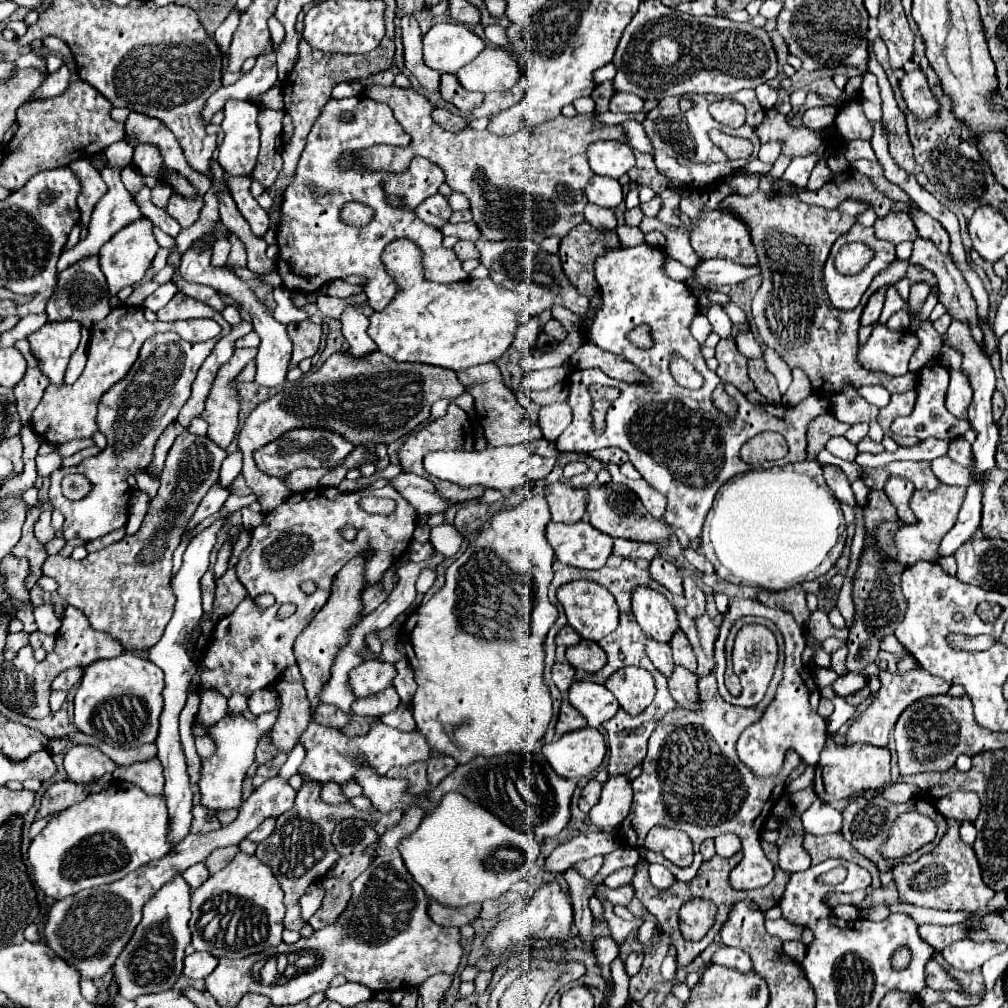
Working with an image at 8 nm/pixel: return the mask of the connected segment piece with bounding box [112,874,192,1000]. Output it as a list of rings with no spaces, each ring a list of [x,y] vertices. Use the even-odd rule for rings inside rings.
[[[178,874],[172,882],[164,884],[154,900],[144,906],[144,916],[134,936],[128,940],[126,948],[120,952],[118,962],[114,962],[114,982],[118,986],[118,994],[134,1000],[140,994],[154,994],[162,990],[170,990],[184,968],[184,948],[190,944],[190,886]]]

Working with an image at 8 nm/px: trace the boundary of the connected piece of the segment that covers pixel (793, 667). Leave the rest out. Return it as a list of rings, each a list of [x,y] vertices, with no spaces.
[[[732,600],[730,604],[730,612],[728,616],[724,618],[724,624],[720,628],[720,638],[716,642],[716,676],[718,676],[718,691],[722,698],[733,705],[741,707],[755,706],[762,700],[760,692],[752,696],[750,692],[750,698],[748,696],[742,696],[742,693],[735,697],[732,696],[726,686],[724,686],[724,668],[726,668],[726,656],[724,656],[724,642],[728,638],[730,628],[734,626],[734,622],[742,616],[764,616],[768,620],[772,620],[784,640],[786,640],[786,674],[784,674],[784,680],[782,684],[778,686],[778,692],[776,692],[776,698],[772,700],[772,704],[766,708],[764,716],[760,722],[752,724],[750,728],[746,728],[738,740],[738,756],[740,760],[750,766],[754,770],[756,776],[760,778],[766,778],[766,776],[772,776],[772,774],[778,774],[778,770],[782,768],[782,762],[784,762],[784,754],[788,748],[796,750],[800,754],[800,758],[808,764],[808,766],[816,766],[818,758],[820,758],[820,752],[826,744],[826,720],[822,720],[816,712],[818,708],[818,702],[820,702],[820,690],[816,688],[814,684],[814,678],[810,674],[810,668],[802,662],[802,650],[806,646],[806,630],[804,626],[796,624],[794,616],[788,614],[788,612],[780,612],[780,610],[772,610],[764,604],[760,604],[758,600]]]

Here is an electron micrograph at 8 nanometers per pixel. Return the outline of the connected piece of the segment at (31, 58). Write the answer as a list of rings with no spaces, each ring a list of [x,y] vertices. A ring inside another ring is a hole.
[[[28,52],[28,54],[24,54],[24,56],[20,56],[18,60],[16,60],[16,66],[18,68],[26,68],[26,66],[36,66],[36,68],[42,68],[44,70],[44,62],[38,58],[38,54],[34,54],[34,52]]]

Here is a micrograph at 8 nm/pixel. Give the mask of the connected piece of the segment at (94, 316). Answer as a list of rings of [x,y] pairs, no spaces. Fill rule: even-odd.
[[[92,256],[92,258],[84,258],[84,260],[76,262],[68,270],[60,272],[60,280],[58,280],[54,296],[48,302],[46,314],[48,314],[48,322],[76,320],[84,328],[90,328],[92,324],[96,324],[98,320],[108,316],[110,310],[112,310],[112,306],[110,306],[110,294],[106,292],[106,278],[100,270],[98,258]]]

